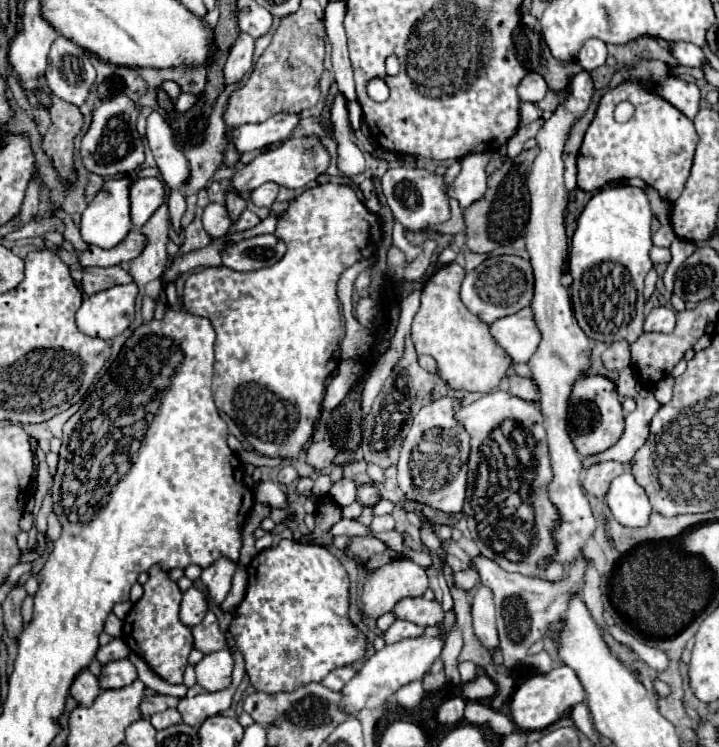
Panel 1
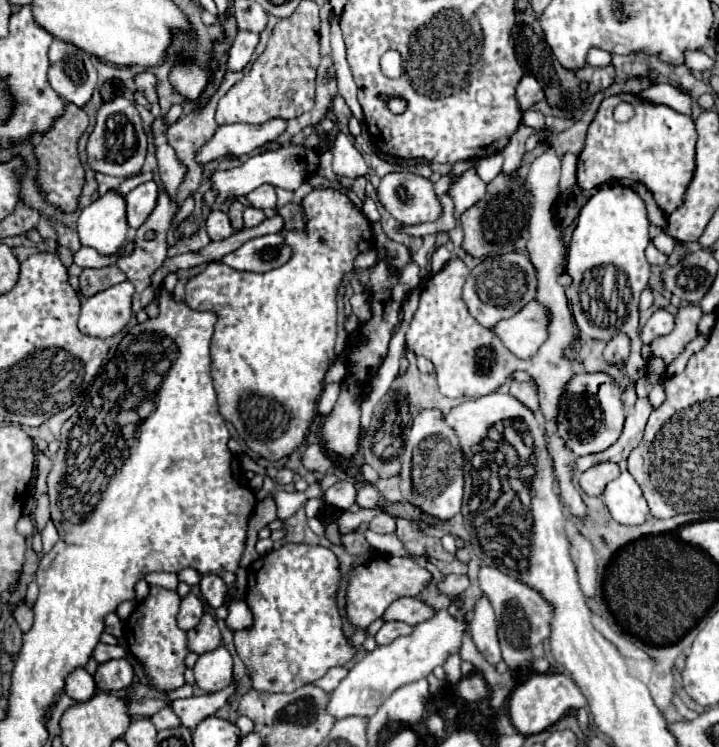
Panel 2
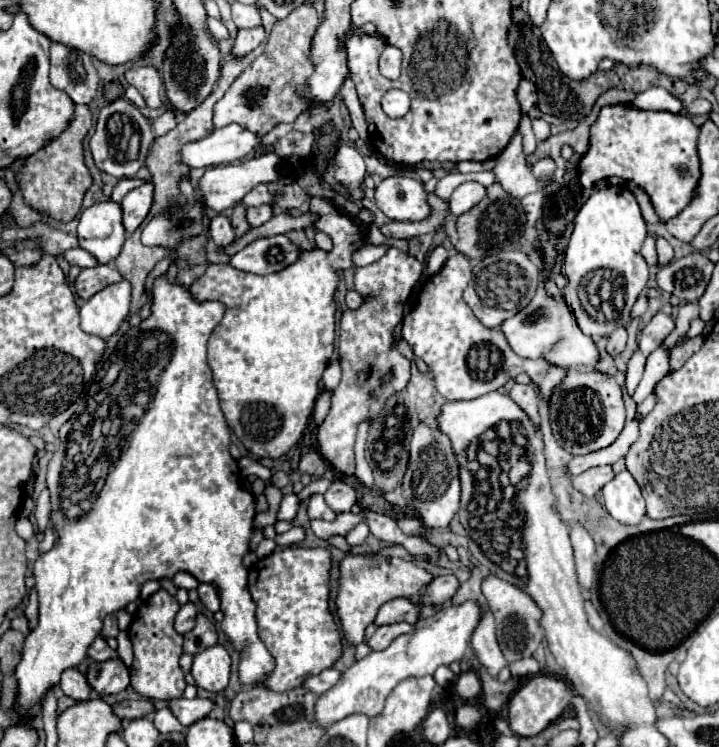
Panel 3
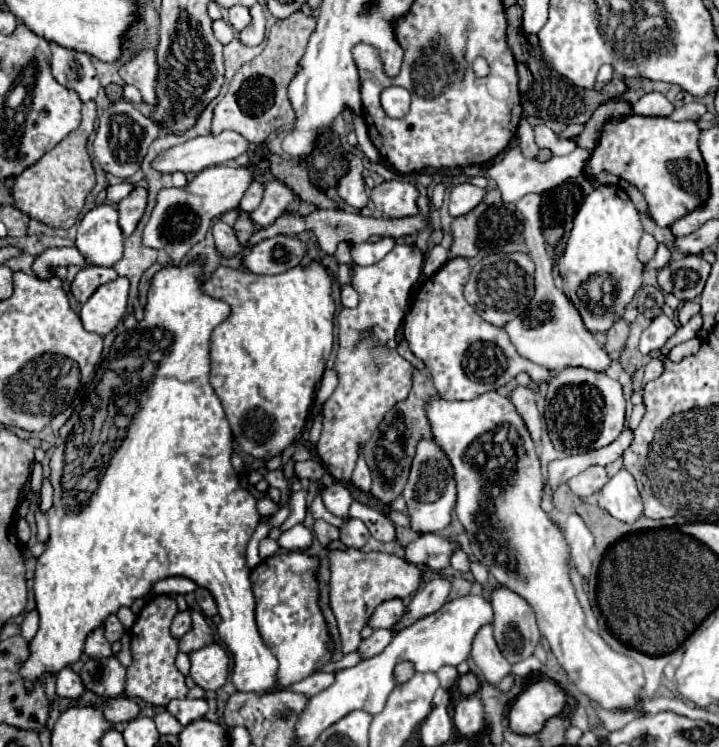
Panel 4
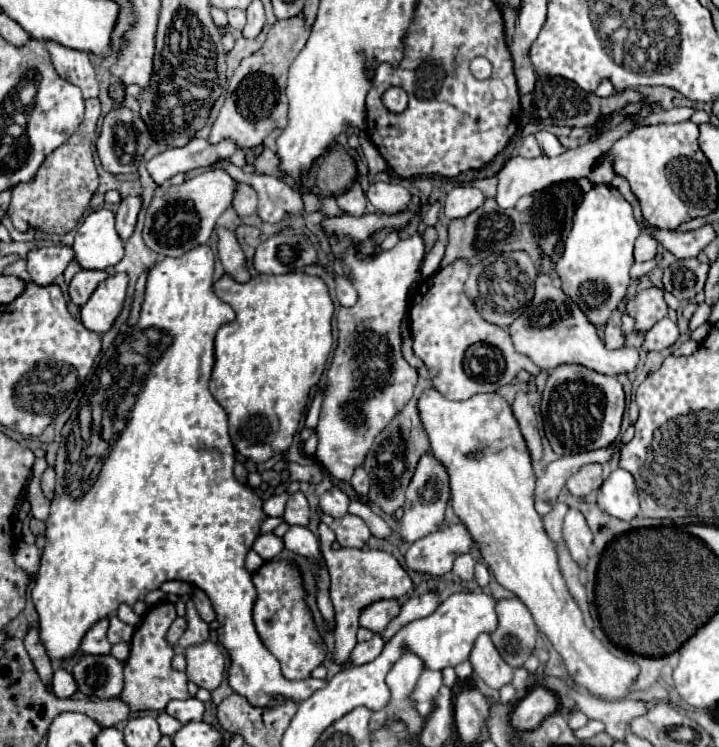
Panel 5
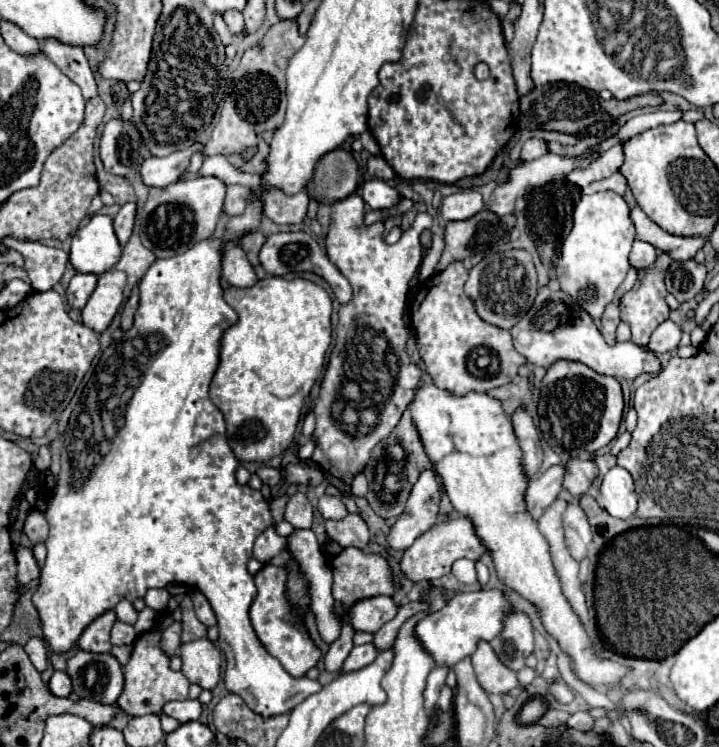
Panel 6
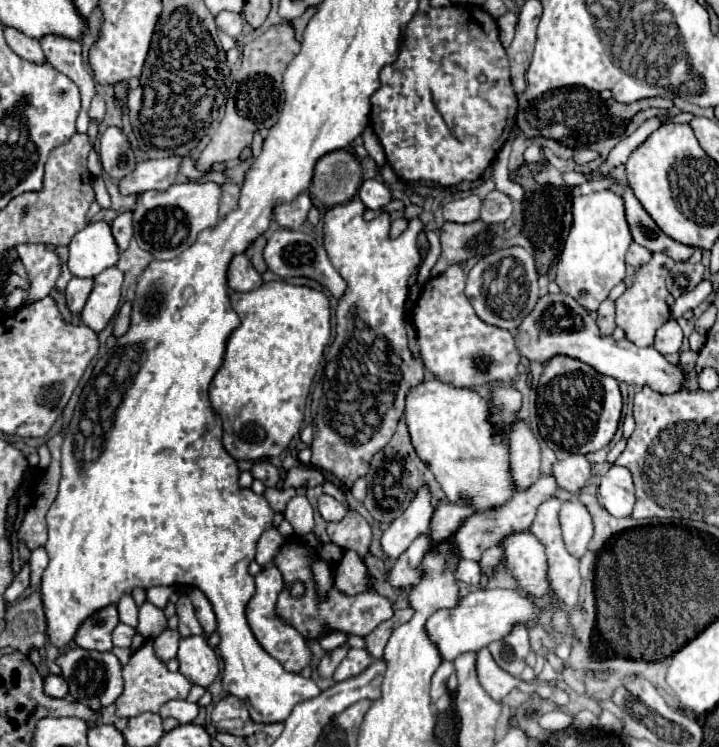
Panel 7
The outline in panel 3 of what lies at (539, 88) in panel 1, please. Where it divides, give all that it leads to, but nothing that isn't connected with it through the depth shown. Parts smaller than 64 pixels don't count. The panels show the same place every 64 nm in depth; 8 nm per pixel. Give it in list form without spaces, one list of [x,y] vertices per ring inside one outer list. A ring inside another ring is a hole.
[[[524,78],[518,86],[518,102],[522,106],[522,112],[528,112],[536,104],[536,98],[538,98],[536,86],[532,86],[532,82]]]

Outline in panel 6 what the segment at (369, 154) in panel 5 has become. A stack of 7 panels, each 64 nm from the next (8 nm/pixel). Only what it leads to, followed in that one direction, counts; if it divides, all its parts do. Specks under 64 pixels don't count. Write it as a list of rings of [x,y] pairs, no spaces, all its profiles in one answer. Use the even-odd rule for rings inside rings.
[[[378,156],[370,158],[368,174],[374,178],[380,178],[380,180],[394,180],[396,178],[396,172],[388,166],[388,162],[384,158],[378,158]]]

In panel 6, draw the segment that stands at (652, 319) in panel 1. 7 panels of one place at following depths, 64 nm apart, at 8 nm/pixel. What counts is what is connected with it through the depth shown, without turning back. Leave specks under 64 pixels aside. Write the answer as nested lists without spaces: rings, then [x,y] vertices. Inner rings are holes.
[[[666,320],[666,322],[662,322],[662,324],[654,330],[648,348],[650,348],[652,352],[656,352],[656,354],[672,352],[672,350],[676,350],[678,344],[680,344],[680,336],[682,336],[680,326],[676,326],[672,320]]]

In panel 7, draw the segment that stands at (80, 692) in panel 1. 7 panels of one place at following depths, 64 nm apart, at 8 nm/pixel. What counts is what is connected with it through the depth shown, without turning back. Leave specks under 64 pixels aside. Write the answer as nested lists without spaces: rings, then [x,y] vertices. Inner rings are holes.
[[[46,676],[46,680],[44,680],[44,692],[50,698],[64,698],[68,694],[68,686],[66,686],[64,678],[60,678],[60,676]]]

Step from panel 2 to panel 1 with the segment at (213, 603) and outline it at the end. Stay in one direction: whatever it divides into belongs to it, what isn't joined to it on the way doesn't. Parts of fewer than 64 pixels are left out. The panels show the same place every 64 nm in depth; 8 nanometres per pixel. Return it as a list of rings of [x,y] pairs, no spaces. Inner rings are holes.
[[[220,558],[218,562],[214,562],[212,566],[202,570],[202,584],[206,586],[210,598],[214,600],[214,604],[222,604],[226,594],[230,592],[232,586],[232,576],[236,572],[238,564],[228,560],[228,558]]]

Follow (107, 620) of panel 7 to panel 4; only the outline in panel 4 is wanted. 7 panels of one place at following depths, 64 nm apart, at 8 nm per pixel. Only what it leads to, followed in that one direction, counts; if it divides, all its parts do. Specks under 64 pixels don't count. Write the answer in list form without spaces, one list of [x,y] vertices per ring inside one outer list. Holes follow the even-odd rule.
[[[96,628],[96,630],[86,638],[84,652],[86,652],[90,658],[106,658],[106,656],[112,656],[110,642],[104,638],[104,630],[102,630],[102,628]]]

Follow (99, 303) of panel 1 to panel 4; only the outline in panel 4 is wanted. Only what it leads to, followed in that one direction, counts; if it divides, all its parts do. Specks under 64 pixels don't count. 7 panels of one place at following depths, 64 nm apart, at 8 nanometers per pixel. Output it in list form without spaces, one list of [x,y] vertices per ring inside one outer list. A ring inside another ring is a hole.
[[[118,276],[116,280],[102,284],[86,304],[82,304],[82,324],[88,332],[106,336],[110,334],[126,312],[128,302],[128,278]]]

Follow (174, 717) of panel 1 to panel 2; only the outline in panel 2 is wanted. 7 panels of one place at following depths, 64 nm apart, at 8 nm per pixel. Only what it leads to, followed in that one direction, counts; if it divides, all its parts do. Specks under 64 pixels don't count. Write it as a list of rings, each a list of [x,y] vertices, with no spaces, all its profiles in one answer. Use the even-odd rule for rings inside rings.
[[[170,706],[162,708],[160,712],[156,712],[156,714],[152,716],[152,722],[154,722],[156,730],[166,730],[166,728],[178,728],[178,726],[180,726],[180,718],[172,712]]]

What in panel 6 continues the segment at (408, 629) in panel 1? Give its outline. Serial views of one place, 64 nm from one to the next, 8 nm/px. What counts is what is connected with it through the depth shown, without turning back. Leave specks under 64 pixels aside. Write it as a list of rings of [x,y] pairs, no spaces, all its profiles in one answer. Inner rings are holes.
[[[364,644],[364,646],[354,646],[352,652],[348,654],[346,662],[342,664],[340,672],[354,672],[354,670],[360,670],[364,666],[368,666],[370,662],[374,662],[376,658],[376,648],[372,644]]]

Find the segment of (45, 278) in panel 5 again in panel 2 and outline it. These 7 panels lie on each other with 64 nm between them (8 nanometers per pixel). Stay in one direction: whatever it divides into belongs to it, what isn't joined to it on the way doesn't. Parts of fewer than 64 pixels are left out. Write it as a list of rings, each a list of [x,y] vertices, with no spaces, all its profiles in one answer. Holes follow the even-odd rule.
[[[82,246],[78,252],[74,252],[74,264],[78,264],[80,268],[100,268],[100,266],[108,266],[118,258],[118,254],[114,256],[100,256],[96,254],[96,250]]]

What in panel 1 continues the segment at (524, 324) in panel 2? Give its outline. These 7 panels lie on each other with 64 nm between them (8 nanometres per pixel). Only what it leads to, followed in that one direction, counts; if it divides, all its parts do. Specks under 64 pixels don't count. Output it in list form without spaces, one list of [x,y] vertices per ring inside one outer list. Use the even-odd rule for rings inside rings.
[[[530,306],[508,318],[496,320],[490,326],[490,334],[514,362],[528,362],[540,344],[540,330],[534,322],[534,312]]]

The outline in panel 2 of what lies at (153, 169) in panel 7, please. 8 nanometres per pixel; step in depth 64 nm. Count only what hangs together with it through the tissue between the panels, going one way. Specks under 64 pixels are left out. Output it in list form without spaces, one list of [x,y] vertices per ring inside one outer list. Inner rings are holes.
[[[276,118],[266,122],[264,126],[248,126],[248,124],[224,124],[216,130],[216,134],[196,152],[194,160],[198,164],[208,164],[218,158],[240,158],[242,154],[250,154],[266,142],[274,140],[282,134],[286,122]]]

